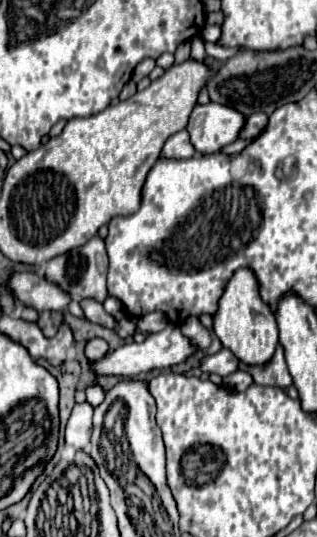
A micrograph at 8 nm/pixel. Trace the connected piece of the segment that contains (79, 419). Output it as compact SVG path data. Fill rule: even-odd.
M89 402L75 404L69 422L65 426L65 442L73 448L87 448L91 442L91 418L93 406Z

